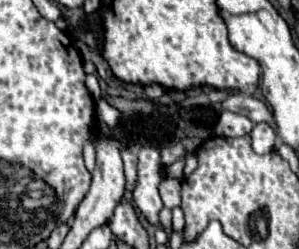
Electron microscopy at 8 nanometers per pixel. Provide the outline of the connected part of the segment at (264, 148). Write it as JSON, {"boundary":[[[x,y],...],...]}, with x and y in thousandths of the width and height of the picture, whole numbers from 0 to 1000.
{"boundary":[[[856,498],[836,530],[836,554],[843,554],[843,594],[856,618],[890,618],[910,602],[916,586],[916,562],[923,562],[923,530],[896,506],[896,498]]]}

